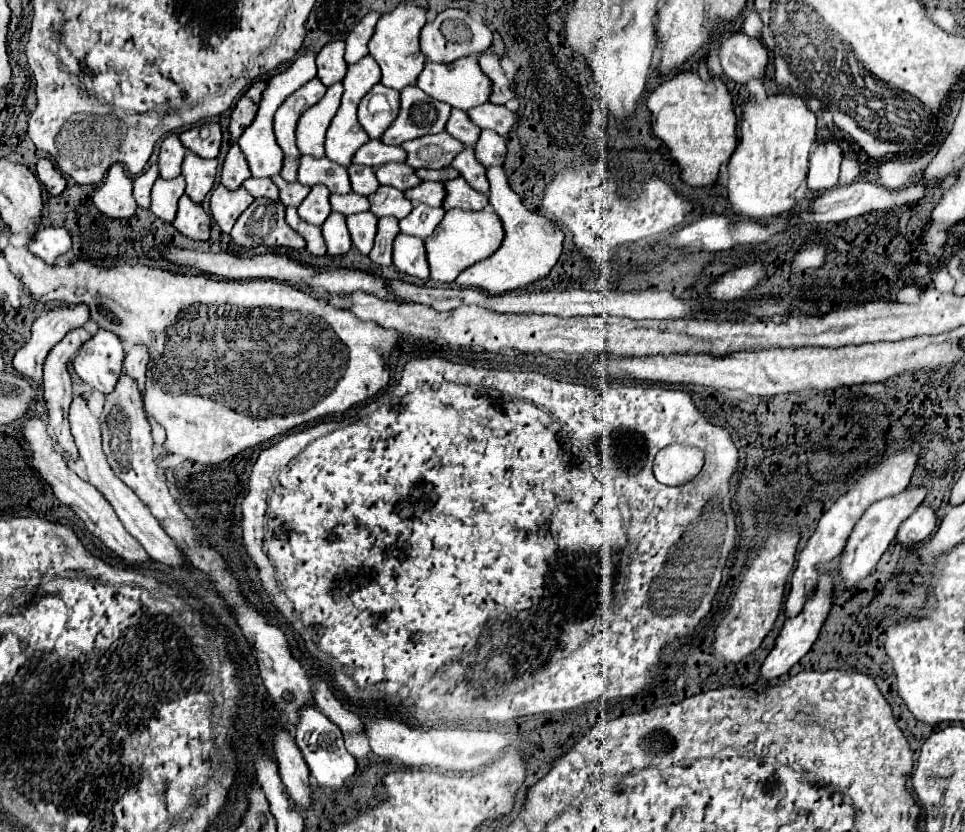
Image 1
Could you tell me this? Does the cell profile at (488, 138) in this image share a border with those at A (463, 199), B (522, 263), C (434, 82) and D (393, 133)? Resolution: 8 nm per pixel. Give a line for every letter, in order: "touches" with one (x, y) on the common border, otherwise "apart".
A: apart
B: touches (494, 166)
C: apart
D: apart

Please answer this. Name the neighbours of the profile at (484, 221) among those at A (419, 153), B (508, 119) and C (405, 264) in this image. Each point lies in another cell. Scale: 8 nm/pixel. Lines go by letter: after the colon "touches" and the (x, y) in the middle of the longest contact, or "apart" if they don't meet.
A: apart
B: apart
C: touches (426, 259)

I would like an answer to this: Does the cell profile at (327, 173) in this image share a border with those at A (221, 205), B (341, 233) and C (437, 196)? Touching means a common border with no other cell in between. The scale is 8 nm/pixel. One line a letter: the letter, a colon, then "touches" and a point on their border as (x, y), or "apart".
A: apart
B: apart
C: apart

